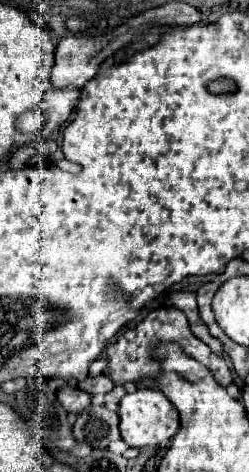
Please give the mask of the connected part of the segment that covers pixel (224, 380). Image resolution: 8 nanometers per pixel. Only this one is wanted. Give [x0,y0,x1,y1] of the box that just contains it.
[209,366,233,388]

